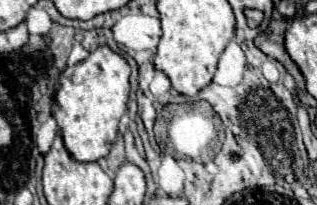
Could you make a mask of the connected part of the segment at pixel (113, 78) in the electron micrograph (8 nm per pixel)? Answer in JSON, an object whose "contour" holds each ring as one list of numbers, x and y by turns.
{"contour":[[98,47,82,63,60,73,52,115,56,117,66,151,80,163,92,163,108,155,116,141,118,121,126,113,130,93,130,67,110,47]]}

